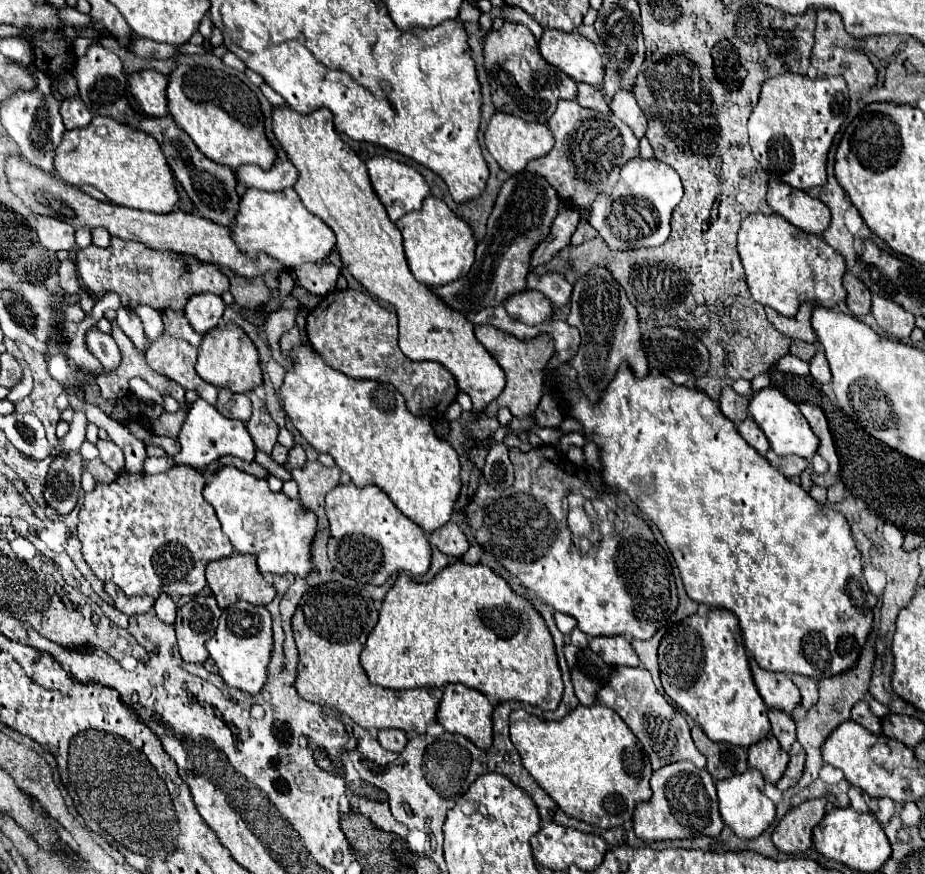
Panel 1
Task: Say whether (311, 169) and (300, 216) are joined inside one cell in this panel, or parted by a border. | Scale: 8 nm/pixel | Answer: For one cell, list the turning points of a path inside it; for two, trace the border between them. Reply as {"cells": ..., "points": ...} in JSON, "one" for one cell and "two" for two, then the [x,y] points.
{"cells":"two","points":[[293,187],[305,208],[309,212],[316,214],[323,222],[326,222],[327,226],[335,233],[335,248]]}

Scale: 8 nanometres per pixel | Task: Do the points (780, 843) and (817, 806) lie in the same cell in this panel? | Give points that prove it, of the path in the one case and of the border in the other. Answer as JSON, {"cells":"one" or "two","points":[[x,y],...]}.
{"cells":"one","points":[[798,823]]}

